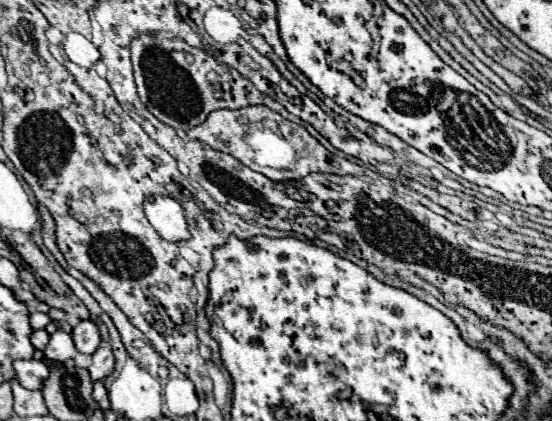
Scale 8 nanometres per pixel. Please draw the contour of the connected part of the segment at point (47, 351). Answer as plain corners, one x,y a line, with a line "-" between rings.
58,330
50,336
50,342
44,348
44,356
48,360
56,360
56,362
66,362
70,358
74,358
78,354
78,350
74,348
72,336
66,334
64,330

